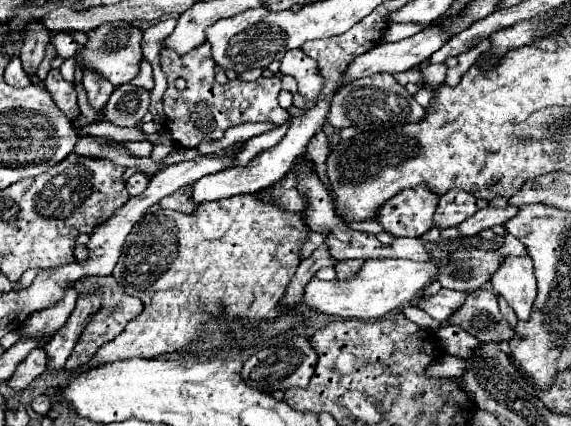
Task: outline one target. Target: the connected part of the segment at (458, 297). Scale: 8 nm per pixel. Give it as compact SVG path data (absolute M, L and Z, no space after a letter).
M441 288L439 294L435 294L431 298L421 298L417 302L417 306L423 308L437 322L445 322L451 312L455 312L457 308L463 306L463 300L467 300L469 294L471 292L455 292L449 288Z

